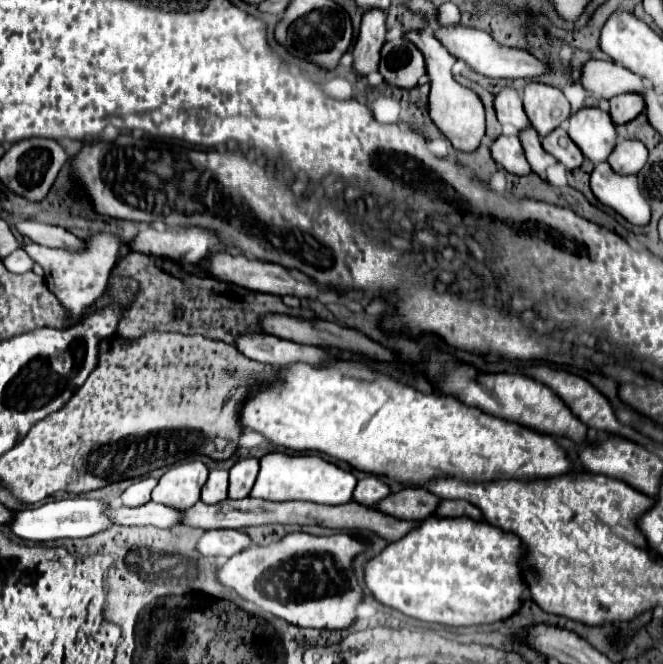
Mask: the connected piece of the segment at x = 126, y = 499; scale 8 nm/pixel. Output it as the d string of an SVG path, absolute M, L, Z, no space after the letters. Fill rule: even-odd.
M145 478L145 480L139 480L135 484L131 484L119 498L121 498L121 504L123 506L129 506L129 508L137 508L137 506L143 506L151 500L151 490L155 488L157 480L155 478Z

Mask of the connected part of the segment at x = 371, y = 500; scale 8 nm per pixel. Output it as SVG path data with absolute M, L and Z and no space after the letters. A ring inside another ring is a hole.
M367 476L367 478L359 480L353 490L353 500L363 506L373 506L375 502L379 502L385 496L389 496L389 486L385 482L381 482L377 476Z

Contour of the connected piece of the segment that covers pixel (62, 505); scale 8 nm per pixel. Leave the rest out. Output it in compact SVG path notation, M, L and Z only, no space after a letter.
M87 498L49 500L39 508L15 510L7 526L15 536L25 538L25 540L37 540L37 542L47 542L47 540L57 540L57 538L87 538L113 526L109 518L105 516L105 508L107 508L105 502L87 500Z

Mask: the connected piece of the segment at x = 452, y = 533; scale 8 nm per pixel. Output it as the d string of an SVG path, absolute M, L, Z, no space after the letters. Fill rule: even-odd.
M427 518L419 528L411 530L405 538L391 542L379 556L365 566L365 584L373 596L389 608L403 612L405 616L437 622L445 626L477 626L507 620L521 610L525 592L529 590L523 578L523 542L513 532L499 530L485 520L461 518Z

